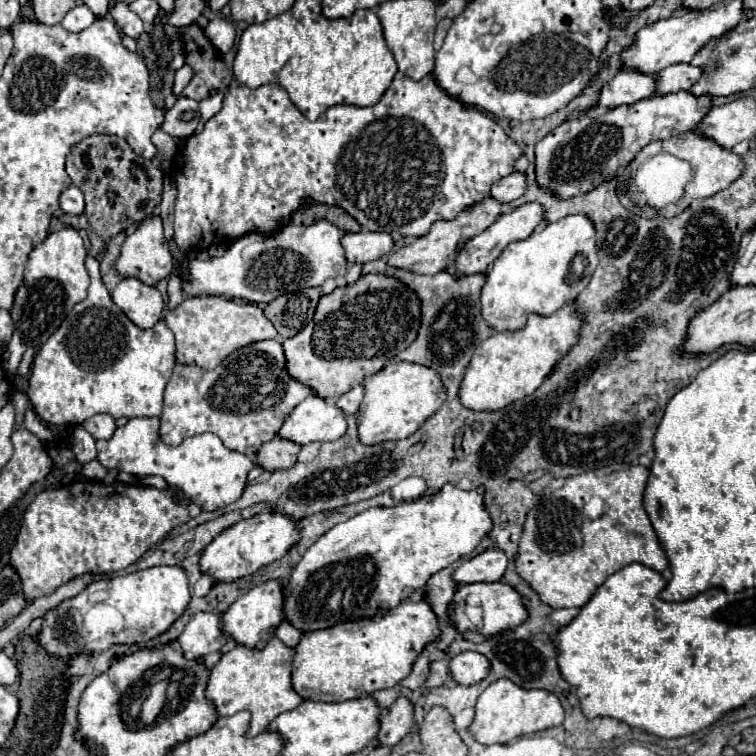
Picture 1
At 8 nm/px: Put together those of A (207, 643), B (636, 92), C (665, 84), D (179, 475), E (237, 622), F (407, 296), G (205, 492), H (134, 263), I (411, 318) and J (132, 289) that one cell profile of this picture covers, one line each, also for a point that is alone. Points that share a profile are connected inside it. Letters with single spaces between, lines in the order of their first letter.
A
B
C
D G
E
F I
H
J

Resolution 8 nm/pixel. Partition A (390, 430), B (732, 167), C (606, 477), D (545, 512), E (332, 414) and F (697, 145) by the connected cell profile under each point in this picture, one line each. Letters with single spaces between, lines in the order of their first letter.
A
B F
C D
E

